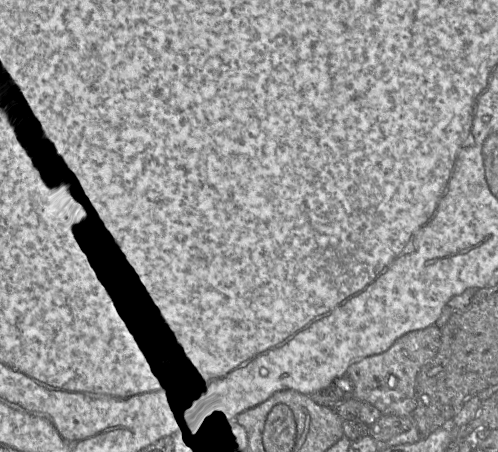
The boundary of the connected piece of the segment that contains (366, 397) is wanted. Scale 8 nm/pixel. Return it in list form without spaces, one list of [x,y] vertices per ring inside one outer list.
[[[432,325],[403,335],[385,352],[354,361],[346,372],[353,383],[353,397],[372,404],[382,415],[411,417],[416,406],[416,375],[437,354],[440,339],[440,329]]]

